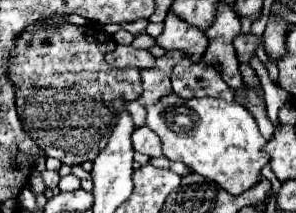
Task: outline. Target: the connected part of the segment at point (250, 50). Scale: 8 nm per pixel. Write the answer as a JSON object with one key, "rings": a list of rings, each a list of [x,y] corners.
{"rings":[[[239,33],[239,35],[233,39],[233,45],[235,45],[235,51],[237,51],[239,63],[249,63],[249,59],[255,57],[257,45],[263,45],[263,37],[253,35],[253,33],[247,33],[247,35]]]}

